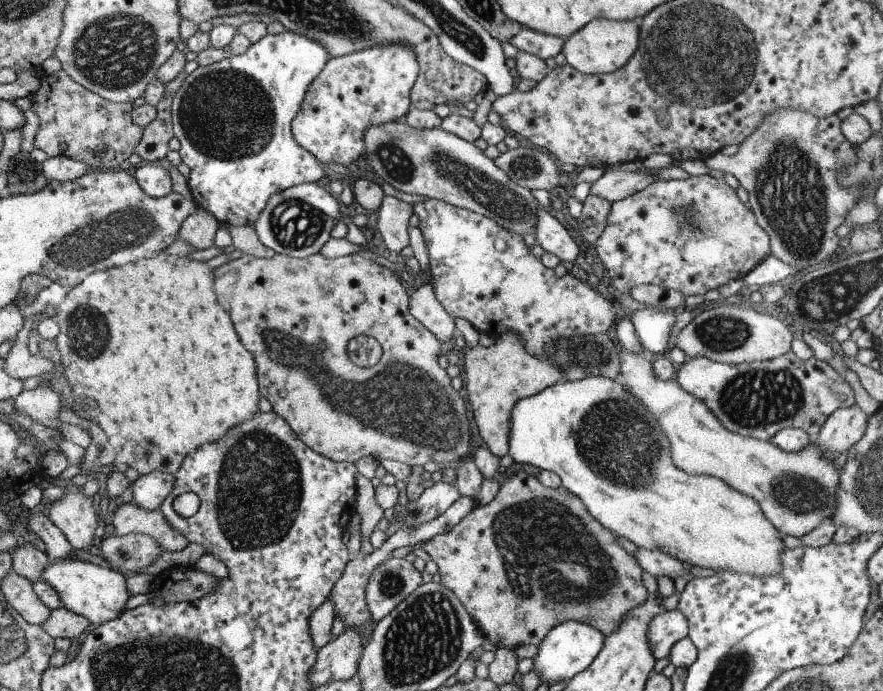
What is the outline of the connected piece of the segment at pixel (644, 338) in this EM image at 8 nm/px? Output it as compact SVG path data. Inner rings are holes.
M649 306L630 314L624 313L624 315L635 328L635 336L637 336L643 350L656 355L666 353L667 338L673 328L673 322L675 322L671 311L654 309Z

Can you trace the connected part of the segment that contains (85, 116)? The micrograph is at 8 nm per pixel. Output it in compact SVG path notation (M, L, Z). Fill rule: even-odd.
M63 69L41 78L39 84L37 91L29 97L31 112L39 118L39 128L33 136L33 148L39 148L49 158L66 156L82 162L85 166L100 170L117 169L123 160L133 154L133 148L141 140L142 127L133 124L131 120L131 103L115 104L101 98L97 93L89 92L77 82L73 82Z

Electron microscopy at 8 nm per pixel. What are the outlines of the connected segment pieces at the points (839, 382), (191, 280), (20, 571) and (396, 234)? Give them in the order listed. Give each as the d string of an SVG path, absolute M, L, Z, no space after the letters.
M791 352L771 360L739 364L713 362L703 357L686 358L681 367L675 370L675 380L679 388L701 400L726 430L757 440L770 441L783 428L801 429L809 439L815 439L834 410L853 406L855 402L849 384L831 366L814 358L799 360Z
M161 253L119 267L92 272L79 284L68 288L63 302L59 302L54 310L54 318L59 325L59 334L57 334L57 338L54 338L55 348L59 352L60 366L63 368L63 376L67 380L73 402L81 404L82 409L86 410L89 420L94 421L103 430L107 442L115 450L114 462L122 469L133 468L139 475L149 474L153 471L173 474L179 470L183 458L189 452L197 450L199 446L203 446L213 439L219 439L219 434L225 428L229 429L231 426L237 426L237 424L249 420L258 411L257 402L259 402L260 394L253 356L246 348L241 348L242 344L239 344L239 340L237 340L235 328L233 328L228 314L219 306L215 298L213 269L207 267L201 260Z
M29 543L21 544L11 552L12 571L29 582L39 581L39 574L50 562L51 560L46 558L44 552L33 548Z
M383 193L377 211L377 230L389 250L408 248L407 220L413 214L413 204Z

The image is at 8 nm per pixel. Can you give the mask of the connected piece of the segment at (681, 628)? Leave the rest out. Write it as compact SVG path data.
M677 608L657 614L653 620L649 620L647 638L653 648L651 650L653 658L655 660L668 658L671 645L685 638L687 632L689 632L687 618Z

